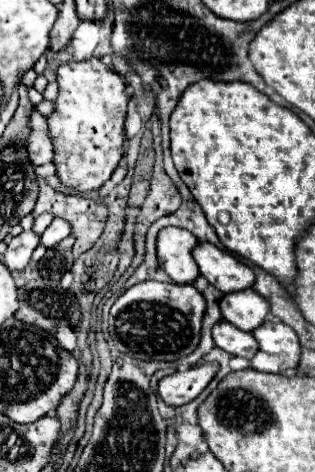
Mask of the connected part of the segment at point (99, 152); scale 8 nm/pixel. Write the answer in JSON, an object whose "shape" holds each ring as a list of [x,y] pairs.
{"shape":[[[98,58],[88,62],[70,60],[62,64],[56,82],[56,108],[48,116],[56,174],[62,186],[76,192],[98,190],[110,178],[124,154],[124,118],[128,106],[128,98],[124,96],[126,82]]]}

